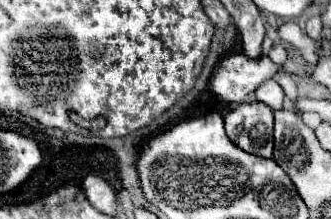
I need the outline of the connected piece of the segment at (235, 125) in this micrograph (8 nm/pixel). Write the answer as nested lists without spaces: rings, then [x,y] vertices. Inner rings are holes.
[[[260,101],[242,103],[226,115],[226,135],[234,145],[258,157],[272,157],[272,109]]]

